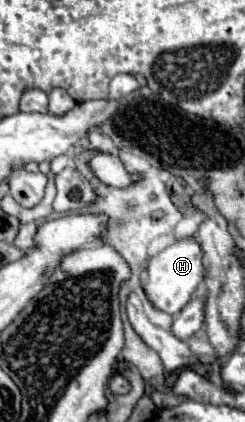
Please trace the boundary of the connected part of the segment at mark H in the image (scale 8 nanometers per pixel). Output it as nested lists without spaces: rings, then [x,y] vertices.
[[[179,239],[173,245],[169,245],[167,249],[163,249],[161,253],[157,253],[155,257],[151,257],[147,263],[147,271],[149,271],[149,279],[143,285],[147,299],[159,311],[175,315],[189,303],[193,291],[203,281],[203,273],[205,273],[203,251],[201,251],[199,243],[195,243],[191,239]]]

